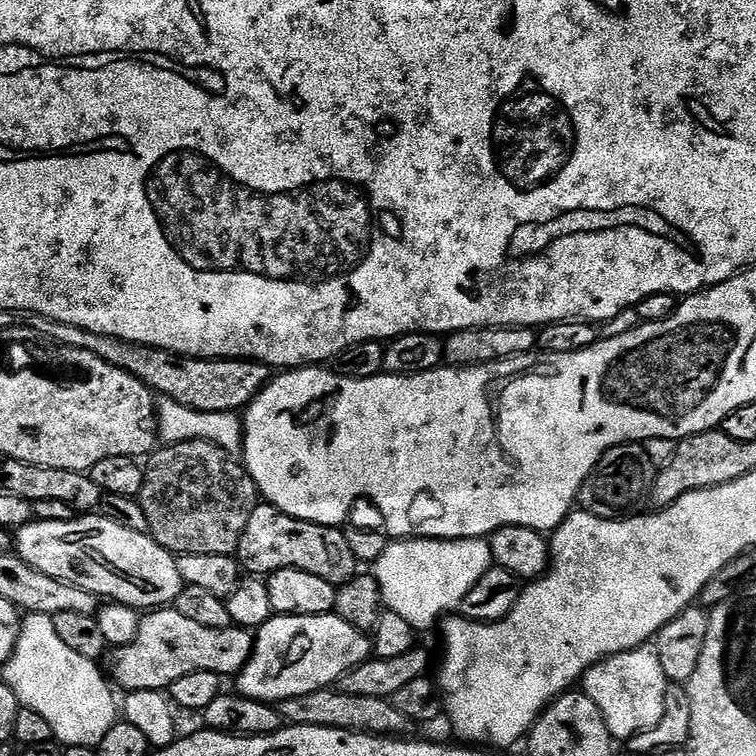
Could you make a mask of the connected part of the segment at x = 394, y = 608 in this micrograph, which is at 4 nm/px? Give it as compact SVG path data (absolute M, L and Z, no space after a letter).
M396 538L389 543L387 550L382 554L382 558L378 558L374 565L374 575L378 586L384 595L384 607L387 611L399 614L402 618L406 618L406 622L410 622L410 626L416 628L417 633L424 634L427 628L432 628L440 621L443 621L449 614L455 613L459 609L461 602L466 598L466 594L470 594L470 589L474 587L474 582L478 582L478 578L482 578L482 574L486 574L486 570L493 568L492 551L488 545L488 540L484 538L462 538L461 540L418 540L415 538Z

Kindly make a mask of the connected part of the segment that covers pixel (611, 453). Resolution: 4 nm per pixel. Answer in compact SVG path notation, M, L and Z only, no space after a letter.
M643 443L619 444L602 454L602 458L590 470L586 482L582 482L578 504L583 511L607 520L622 520L635 516L645 503L651 501L658 469L650 462Z

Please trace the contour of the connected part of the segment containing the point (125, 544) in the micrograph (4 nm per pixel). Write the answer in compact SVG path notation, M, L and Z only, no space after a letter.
M80 514L68 521L34 518L29 524L15 529L14 552L22 558L22 562L34 566L34 570L42 570L42 574L50 574L50 578L82 586L82 590L90 590L105 601L129 604L137 610L155 610L175 605L178 594L185 586L182 574L178 574L176 556L167 552L148 532L126 530L126 526L118 526L118 522L110 522L110 518L99 514Z

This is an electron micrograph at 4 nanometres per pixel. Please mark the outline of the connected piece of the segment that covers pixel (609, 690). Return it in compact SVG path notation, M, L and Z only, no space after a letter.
M651 643L641 644L639 648L631 648L620 654L606 657L584 673L582 690L602 710L602 718L606 718L606 726L610 730L613 741L626 742L646 730L654 730L658 722L662 722L662 714L666 706L666 690L670 681L662 670L662 662L658 662L658 654Z

